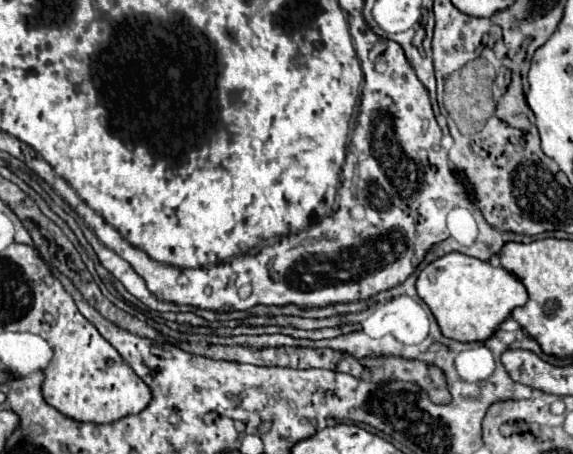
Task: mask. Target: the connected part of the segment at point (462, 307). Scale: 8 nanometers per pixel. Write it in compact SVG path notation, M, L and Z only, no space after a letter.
M448 253L430 263L416 281L420 299L430 307L444 337L462 343L476 343L490 339L516 307L528 301L524 285L506 269L492 267L462 253Z

